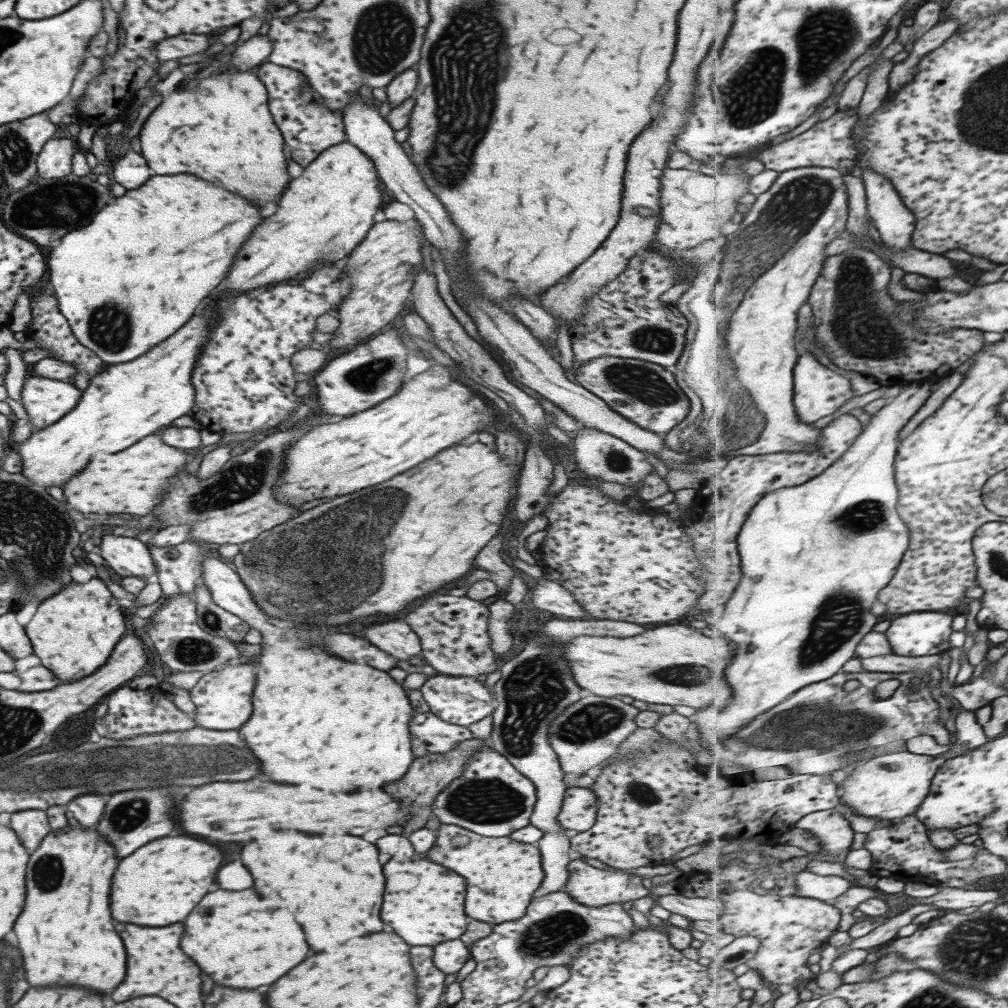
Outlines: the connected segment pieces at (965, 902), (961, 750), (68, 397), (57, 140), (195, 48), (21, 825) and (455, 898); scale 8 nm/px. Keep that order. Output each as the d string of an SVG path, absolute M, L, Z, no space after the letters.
M940 887L939 892L930 898L913 899L916 905L927 904L935 906L941 913L979 907L987 902L999 905L1007 902L1001 892L997 890L963 890L960 887Z
M961 711L955 717L955 725L957 726L959 744L953 748L951 756L967 754L973 748L979 748L991 741L985 734L984 725L981 726L977 723L975 711Z
M29 376L20 393L25 419L34 432L39 432L67 415L77 405L82 392L67 381Z
M74 136L48 138L35 156L36 176L48 180L71 173L71 161L78 149Z
M179 33L175 36L170 36L169 39L163 39L158 42L156 46L157 58L163 60L175 60L181 56L189 56L195 52L201 52L205 48L211 46L214 37L205 37L203 34L187 34Z
M26 810L12 813L9 827L15 831L28 853L35 850L41 839L50 831L44 810Z
M387 834L375 842L381 854L389 854L389 860L383 864L385 892L381 906L381 922L385 922L397 936L401 936L409 946L429 946L456 940L465 932L467 916L463 912L465 898L465 880L431 864L425 858L415 858L405 835Z

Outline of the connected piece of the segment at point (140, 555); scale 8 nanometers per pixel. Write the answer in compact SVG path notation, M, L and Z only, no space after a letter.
M105 532L101 537L101 543L94 550L113 574L155 580L156 568L148 548L135 537L113 536L110 532Z

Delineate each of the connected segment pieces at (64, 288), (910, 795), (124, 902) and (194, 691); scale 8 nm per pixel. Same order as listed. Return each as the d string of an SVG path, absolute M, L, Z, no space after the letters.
M183 174L183 176L151 176L147 182L143 182L139 188L134 189L126 190L123 196L114 198L113 204L103 206L93 216L93 220L89 221L89 226L79 227L75 229L75 232L66 232L63 236L60 236L58 238L59 244L53 245L49 250L49 256L47 256L47 280L49 280L51 293L57 299L58 311L66 318L71 332L79 341L79 344L95 353L102 362L110 364L126 363L137 359L138 356L153 348L155 344L159 344L161 340L165 340L173 332L177 332L193 316L193 310L201 304L201 300L225 278L237 250L245 244L251 230L263 218L259 208L255 208L253 204L249 204L241 196L227 192L223 188L223 184L207 184L205 180L199 180L199 178L187 176L187 174Z
M908 750L889 752L887 755L874 758L869 764L858 766L839 788L841 804L849 805L855 810L854 813L880 821L911 816L929 796L933 778L937 776L937 770L941 768L943 762L945 762L943 754L927 756Z
M185 834L143 844L143 848L125 856L115 868L109 896L113 920L137 926L169 926L181 922L201 896L209 892L219 864L221 852L215 846Z
M251 661L205 673L188 692L195 705L192 717L196 726L216 731L238 730L251 714L251 693L255 681L254 664Z

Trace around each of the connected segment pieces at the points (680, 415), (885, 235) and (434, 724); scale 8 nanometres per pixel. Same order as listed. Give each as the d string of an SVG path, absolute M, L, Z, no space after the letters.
M597 357L576 365L575 382L628 422L643 430L667 434L687 415L687 396L669 371L662 366L637 359Z
M865 169L862 174L867 190L868 209L872 222L879 229L882 242L894 250L907 250L913 246L913 232L916 232L915 218L910 208L901 199L898 190L891 182L891 179L875 169Z
M431 711L412 714L408 727L410 749L415 759L449 752L456 742L473 738L467 727L449 724Z

